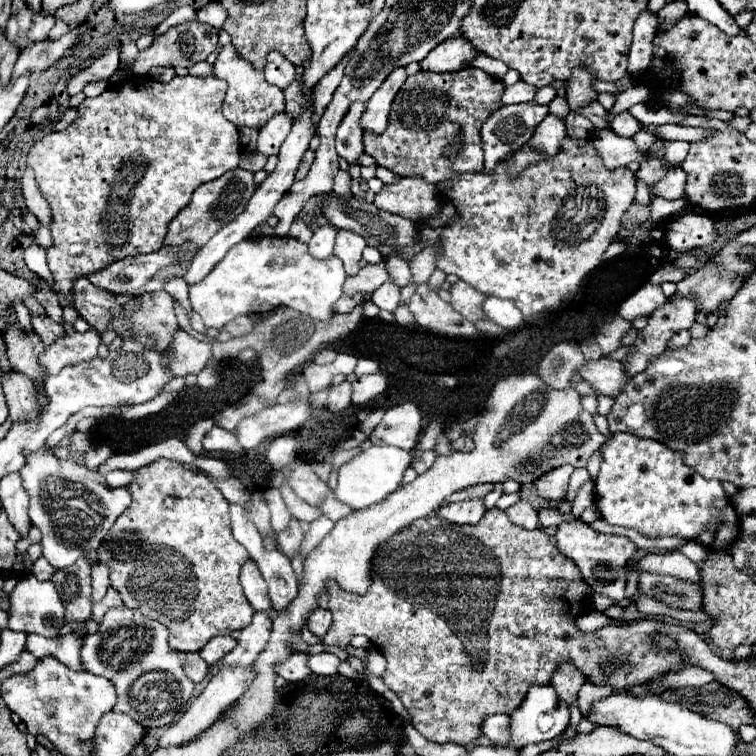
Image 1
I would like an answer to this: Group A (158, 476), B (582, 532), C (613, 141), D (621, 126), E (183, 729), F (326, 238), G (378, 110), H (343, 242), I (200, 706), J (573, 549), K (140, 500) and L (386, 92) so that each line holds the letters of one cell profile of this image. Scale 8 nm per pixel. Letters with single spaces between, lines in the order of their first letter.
A K
B J
C
D
E I
F
G L
H

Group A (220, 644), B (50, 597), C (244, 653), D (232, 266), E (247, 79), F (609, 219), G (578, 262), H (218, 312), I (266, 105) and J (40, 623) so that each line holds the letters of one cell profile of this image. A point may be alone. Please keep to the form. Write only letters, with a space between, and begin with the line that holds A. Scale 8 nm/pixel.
A
B J
C
D H
E I
F G

